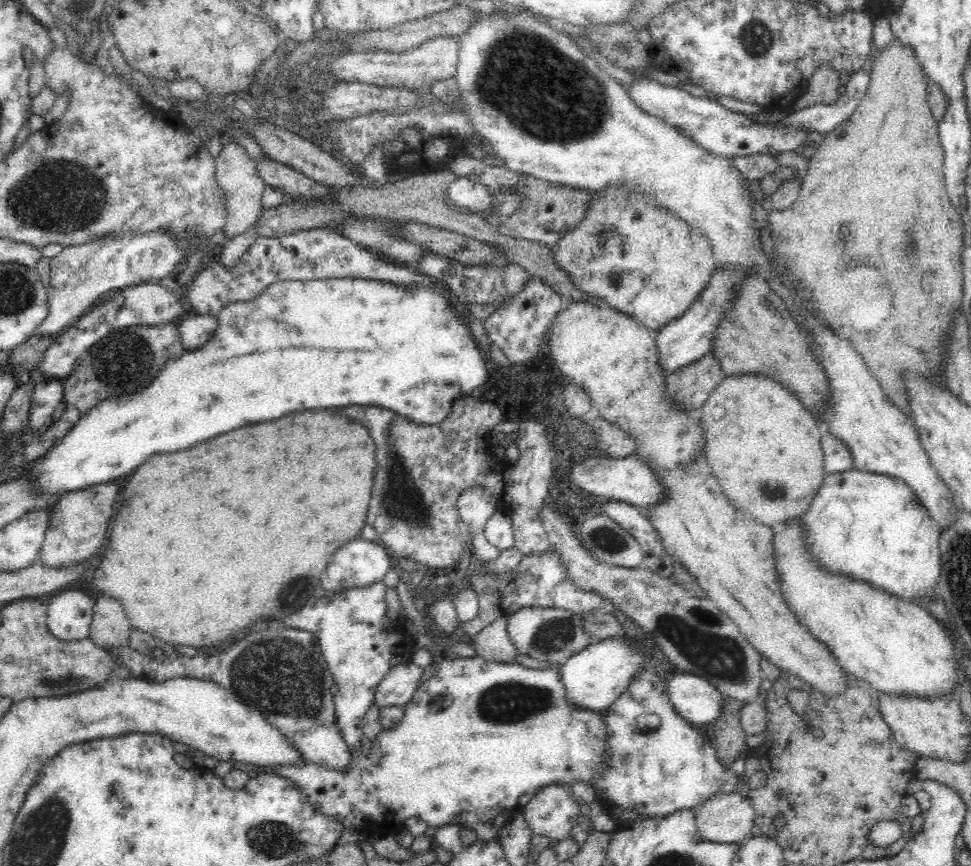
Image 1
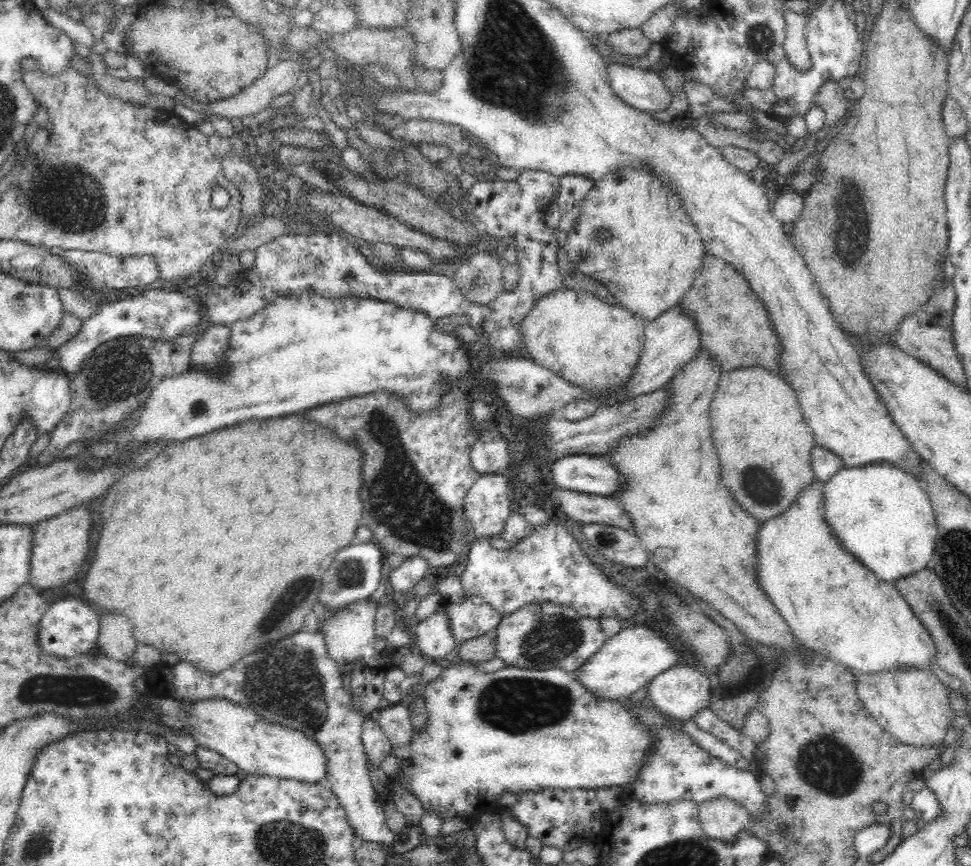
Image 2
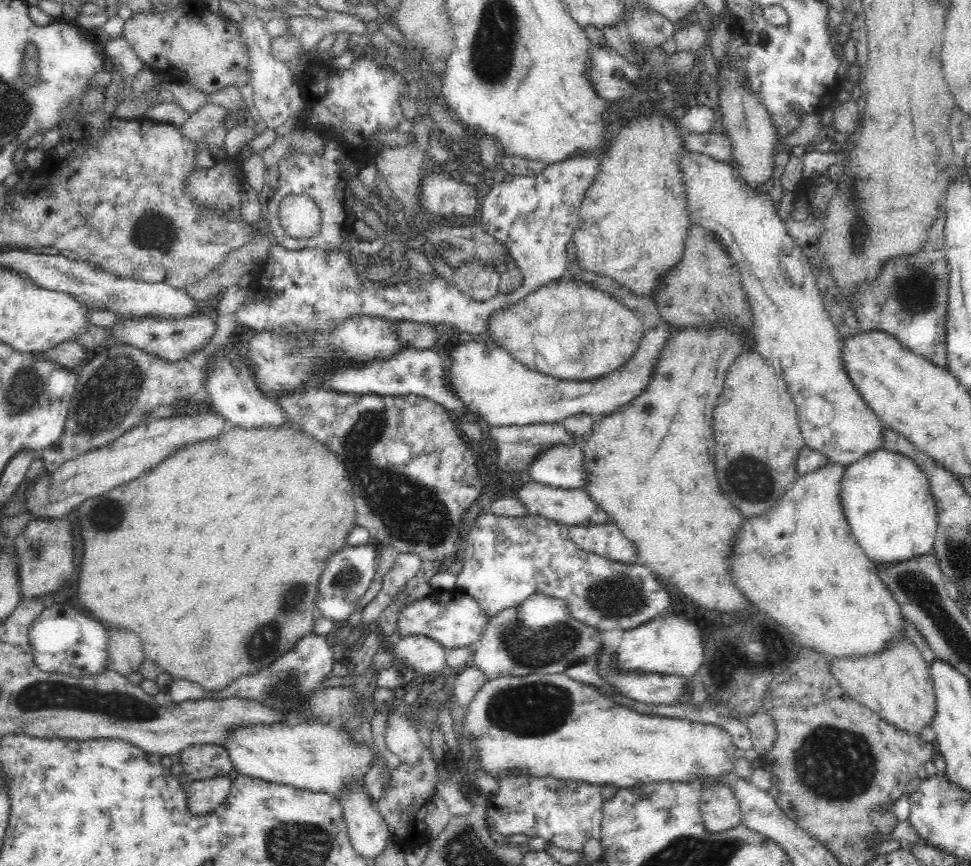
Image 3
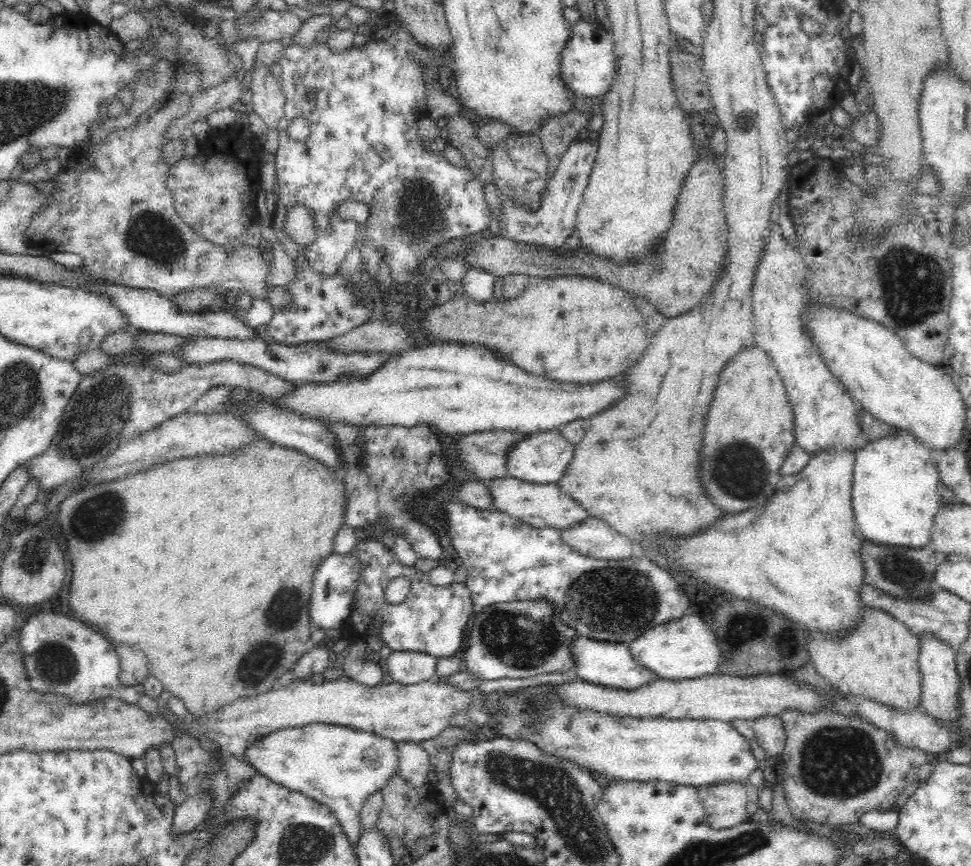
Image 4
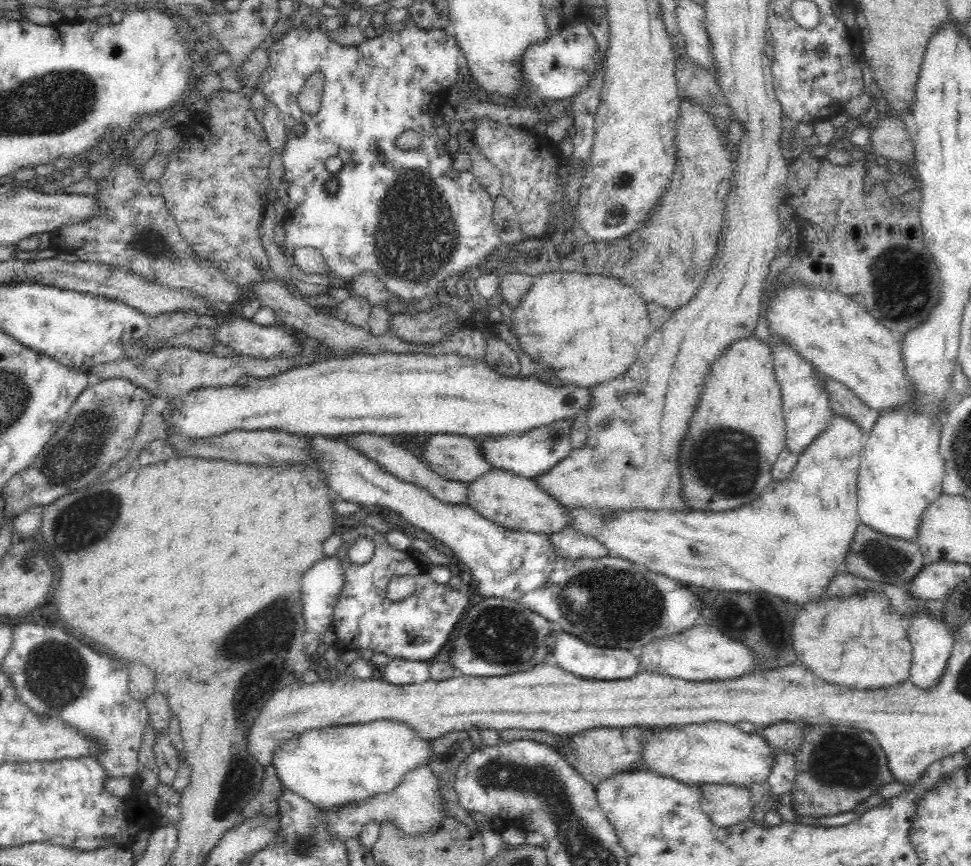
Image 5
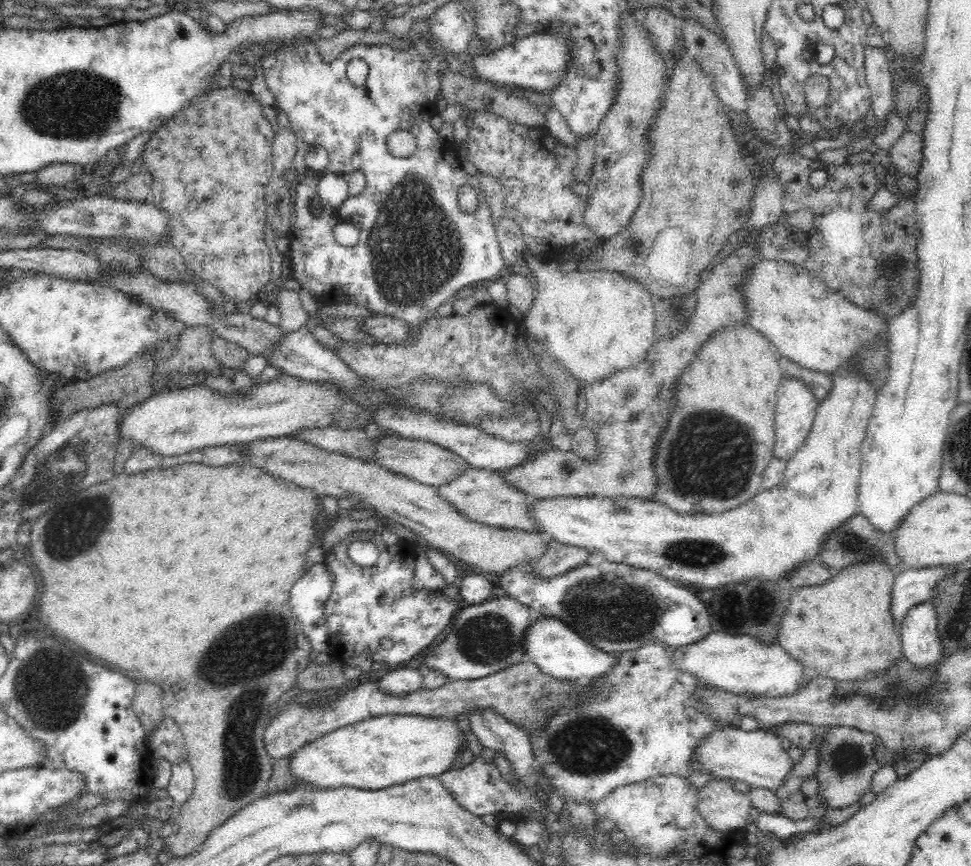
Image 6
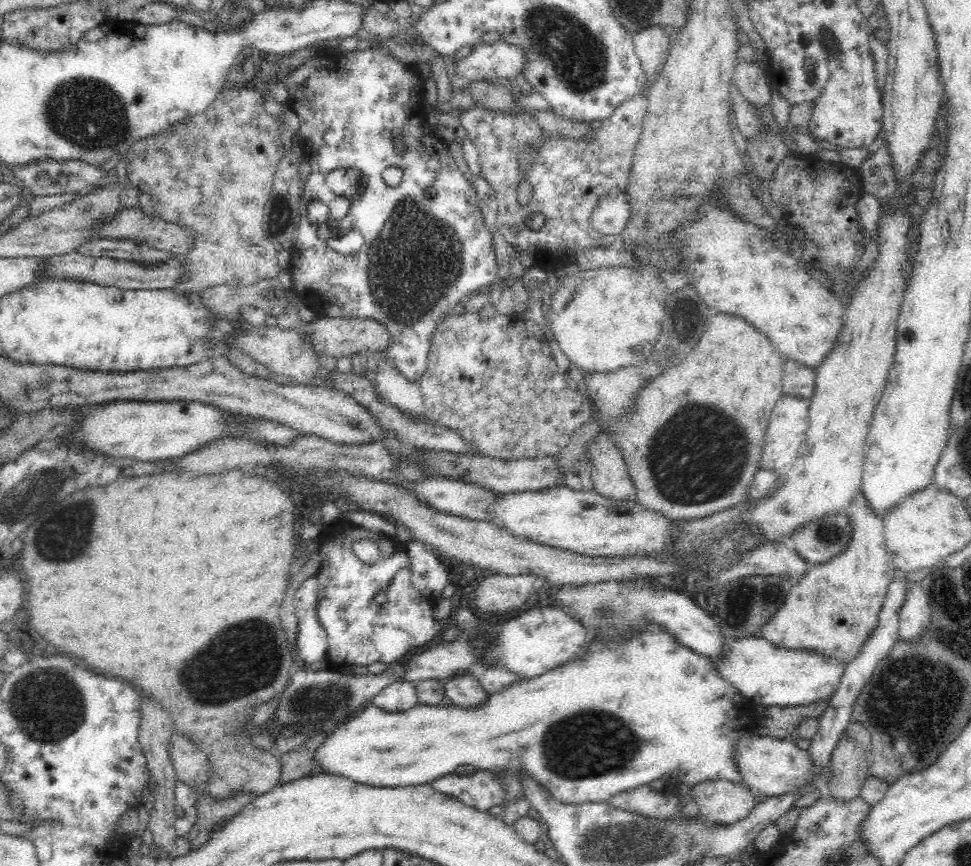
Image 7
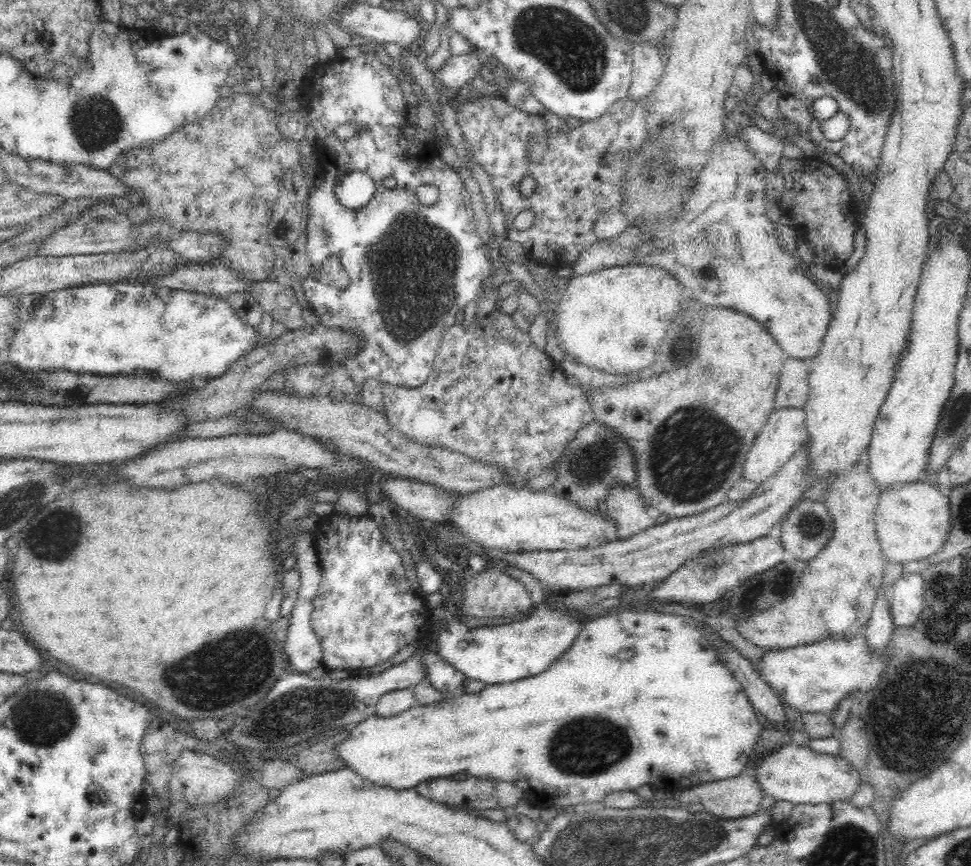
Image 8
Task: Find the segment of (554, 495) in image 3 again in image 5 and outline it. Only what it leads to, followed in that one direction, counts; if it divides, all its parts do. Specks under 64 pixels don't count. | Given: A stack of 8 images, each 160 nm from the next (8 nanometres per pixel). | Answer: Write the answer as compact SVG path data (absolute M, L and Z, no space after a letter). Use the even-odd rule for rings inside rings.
M491 469L466 485L468 494L463 504L472 507L484 519L498 523L508 530L551 535L560 532L570 520L564 505L544 493L542 487L532 479L522 478L513 472Z

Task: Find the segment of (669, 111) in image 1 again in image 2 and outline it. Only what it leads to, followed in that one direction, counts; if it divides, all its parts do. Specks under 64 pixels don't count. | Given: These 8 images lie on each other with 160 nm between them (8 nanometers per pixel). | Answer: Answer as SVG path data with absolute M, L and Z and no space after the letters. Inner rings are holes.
M610 61L606 68L610 89L628 106L652 113L664 110L672 102L672 95L664 86L659 73Z

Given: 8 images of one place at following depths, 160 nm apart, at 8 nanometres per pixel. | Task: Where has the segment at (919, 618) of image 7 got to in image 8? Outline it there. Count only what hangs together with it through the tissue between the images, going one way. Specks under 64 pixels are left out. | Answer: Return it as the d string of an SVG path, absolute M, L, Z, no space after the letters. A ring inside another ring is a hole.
M903 572L885 591L893 624L896 627L912 626L925 604L923 576L916 572Z

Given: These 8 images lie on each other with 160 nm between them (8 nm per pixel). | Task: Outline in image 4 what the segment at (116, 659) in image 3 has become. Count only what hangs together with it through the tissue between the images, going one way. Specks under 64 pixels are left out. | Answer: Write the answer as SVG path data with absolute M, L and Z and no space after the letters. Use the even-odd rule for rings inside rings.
M114 644L120 660L120 681L130 687L143 685L149 676L149 665L146 656L132 646Z

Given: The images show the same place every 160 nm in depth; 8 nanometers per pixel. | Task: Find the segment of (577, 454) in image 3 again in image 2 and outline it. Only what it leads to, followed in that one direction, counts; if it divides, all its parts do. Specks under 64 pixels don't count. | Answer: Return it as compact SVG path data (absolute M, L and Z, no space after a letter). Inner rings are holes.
M569 455L549 464L554 484L562 490L610 497L620 486L620 473L601 455Z

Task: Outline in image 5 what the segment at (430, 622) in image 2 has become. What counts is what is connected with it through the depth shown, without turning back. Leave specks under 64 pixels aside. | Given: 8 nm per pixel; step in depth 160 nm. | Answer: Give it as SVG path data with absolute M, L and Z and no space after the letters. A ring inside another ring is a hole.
M392 660L383 666L383 681L394 686L410 686L422 684L429 680L429 662L413 662L412 660Z

